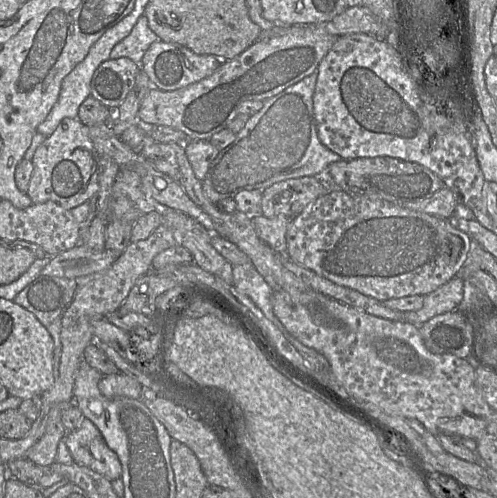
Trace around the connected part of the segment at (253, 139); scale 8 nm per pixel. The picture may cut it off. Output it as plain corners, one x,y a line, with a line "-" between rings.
317,70
265,100
261,110
250,116
234,141
219,151
201,182
205,195
212,203
217,204
225,198
234,199
242,191
264,191
280,181
322,177
328,165
342,159
318,138
313,113
316,81

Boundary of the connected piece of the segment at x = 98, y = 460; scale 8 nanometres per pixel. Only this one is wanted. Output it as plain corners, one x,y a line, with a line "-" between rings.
84,418
79,429
67,433
65,444
75,464
87,467
110,481
121,478
123,470
117,454
108,447
101,432
89,419

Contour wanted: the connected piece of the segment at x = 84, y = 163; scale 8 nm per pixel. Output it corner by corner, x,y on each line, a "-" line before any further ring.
64,118
55,131
50,136
47,136
36,149
32,162
33,173
27,194
35,204
54,201
63,208
72,210
88,203
99,190
99,155
89,137
89,127
78,118

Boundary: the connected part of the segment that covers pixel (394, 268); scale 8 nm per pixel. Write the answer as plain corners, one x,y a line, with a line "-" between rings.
332,188
329,189
325,195
318,197
309,203
299,215
291,218
286,233
286,255
294,263
315,272
319,276
326,278
337,285
351,288
378,301
385,301
388,299
402,298
413,295
425,296
426,294
429,294
443,284
447,283
453,277
459,275
461,267
469,251
470,241
471,237
466,232
463,232
452,226
450,221
447,219
410,210
379,197
354,195
338,188

